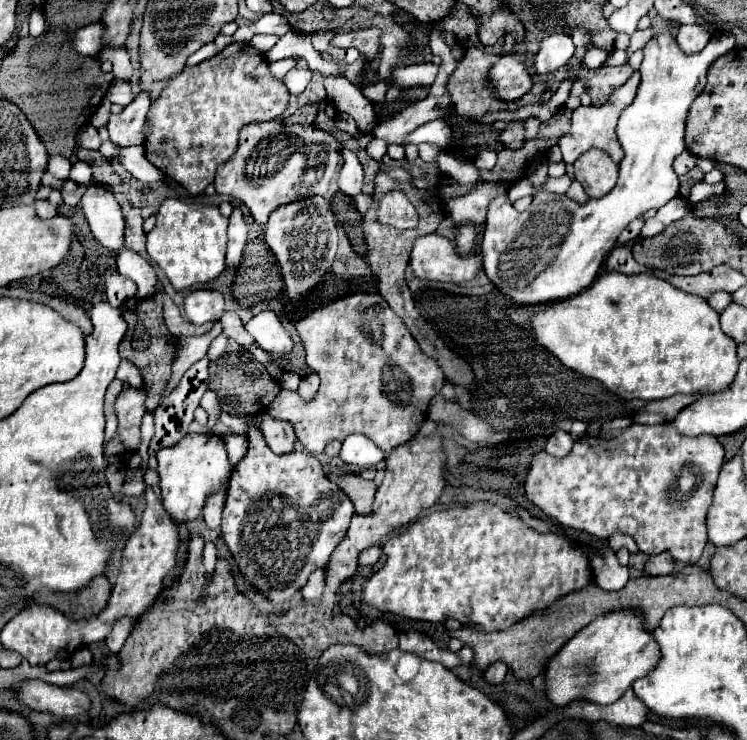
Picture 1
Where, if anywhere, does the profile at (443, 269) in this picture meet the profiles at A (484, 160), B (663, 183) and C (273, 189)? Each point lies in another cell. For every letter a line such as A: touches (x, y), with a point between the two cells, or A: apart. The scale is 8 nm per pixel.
A: apart
B: touches (482, 256)
C: apart

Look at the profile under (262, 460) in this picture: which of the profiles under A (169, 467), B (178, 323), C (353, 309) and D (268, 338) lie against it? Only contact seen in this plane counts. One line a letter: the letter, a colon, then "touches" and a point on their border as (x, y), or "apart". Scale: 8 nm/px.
A: touches (230, 474)
B: apart
C: touches (310, 453)
D: apart

